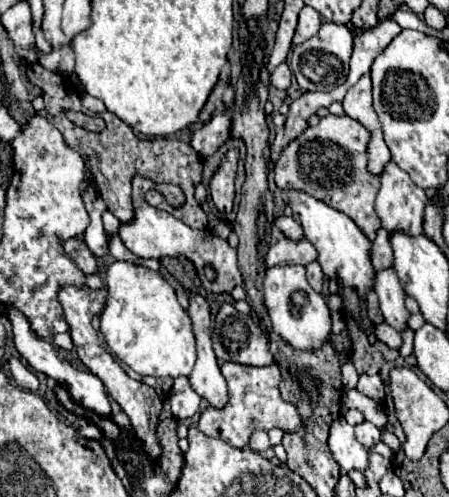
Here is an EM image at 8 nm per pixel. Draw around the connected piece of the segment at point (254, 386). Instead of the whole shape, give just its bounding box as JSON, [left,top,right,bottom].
[200,363,302,447]

